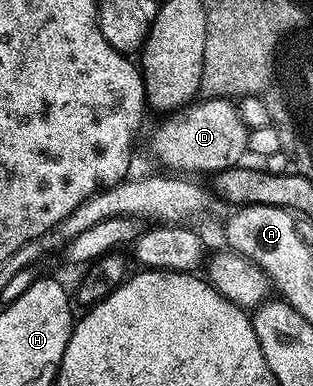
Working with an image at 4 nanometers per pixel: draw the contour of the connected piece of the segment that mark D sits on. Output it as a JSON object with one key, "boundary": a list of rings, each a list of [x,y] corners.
{"boundary":[[[204,98],[201,104],[189,103],[163,117],[164,120],[152,132],[148,148],[161,164],[161,169],[172,174],[196,174],[192,172],[224,172],[235,168],[246,156],[250,129],[244,124],[238,108],[228,98]]]}

